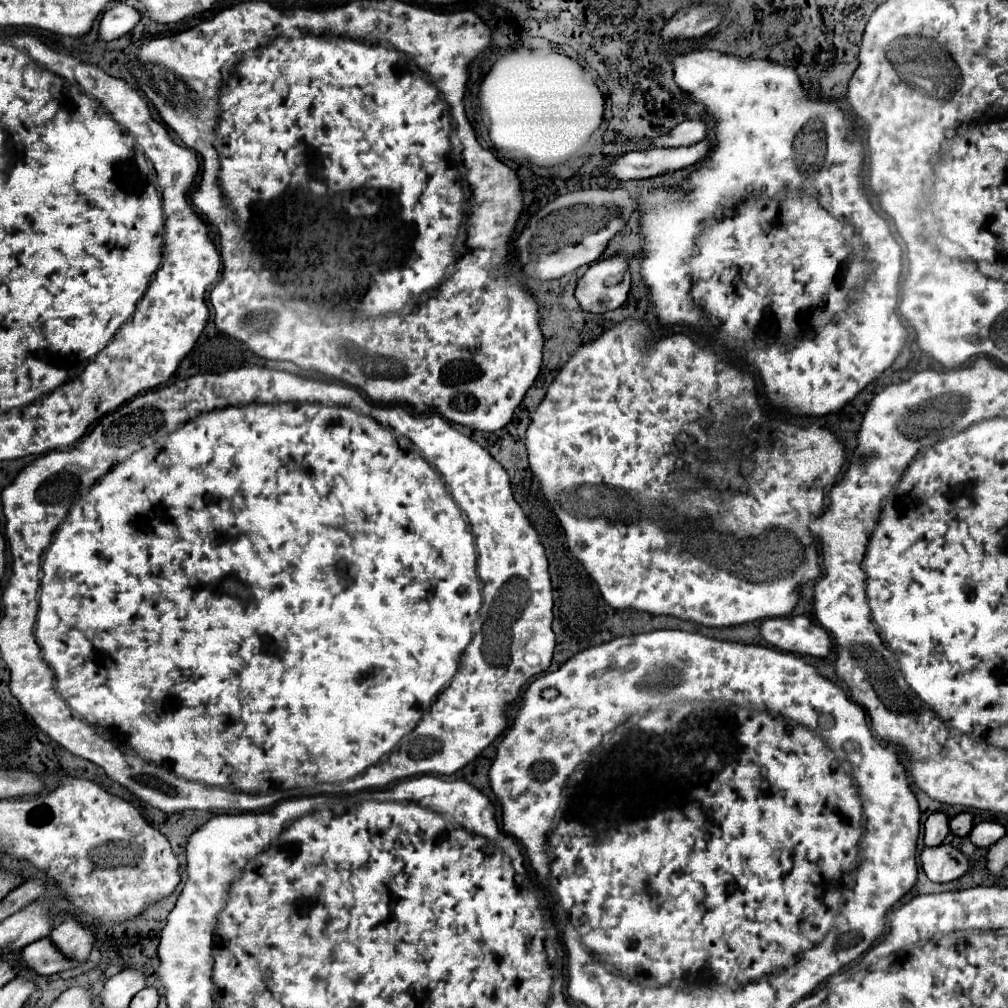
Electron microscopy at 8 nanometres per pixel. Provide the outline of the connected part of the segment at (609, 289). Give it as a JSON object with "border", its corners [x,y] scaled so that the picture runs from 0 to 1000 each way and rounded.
{"border":[[[609,254],[583,266],[571,284],[571,298],[579,310],[597,312],[619,302],[625,288],[623,256]]]}

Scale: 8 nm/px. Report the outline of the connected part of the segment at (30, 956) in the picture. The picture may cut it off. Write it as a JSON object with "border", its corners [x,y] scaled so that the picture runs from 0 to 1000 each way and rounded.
{"border":[[[40,931],[28,937],[20,944],[20,954],[24,954],[26,960],[30,960],[40,968],[50,968],[50,966],[67,962],[71,958],[71,954],[65,952],[65,948],[60,948],[56,938],[50,937],[48,931]]]}

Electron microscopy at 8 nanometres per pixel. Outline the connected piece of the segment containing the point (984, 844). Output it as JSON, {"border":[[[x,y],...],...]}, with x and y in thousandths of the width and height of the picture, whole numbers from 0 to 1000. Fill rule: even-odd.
{"border":[[[972,815],[964,821],[962,825],[962,835],[970,841],[980,841],[986,835],[990,835],[994,829],[998,827],[996,819],[992,819],[990,815]]]}

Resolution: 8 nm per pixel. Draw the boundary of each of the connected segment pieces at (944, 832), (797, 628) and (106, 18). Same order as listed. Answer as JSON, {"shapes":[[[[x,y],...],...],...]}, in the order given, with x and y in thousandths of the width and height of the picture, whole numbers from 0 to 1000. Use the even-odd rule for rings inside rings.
{"shapes":[[[[927,806],[921,810],[919,817],[917,817],[917,835],[919,839],[933,839],[937,835],[937,831],[940,829],[942,821],[940,821],[940,812],[937,806]]],[[[776,611],[758,615],[754,619],[754,629],[764,641],[794,651],[802,649],[817,653],[825,643],[819,625],[802,615],[800,611]]],[[[117,4],[103,12],[97,28],[97,38],[103,42],[111,42],[127,34],[135,22],[137,22],[137,12],[127,4]]]]}

